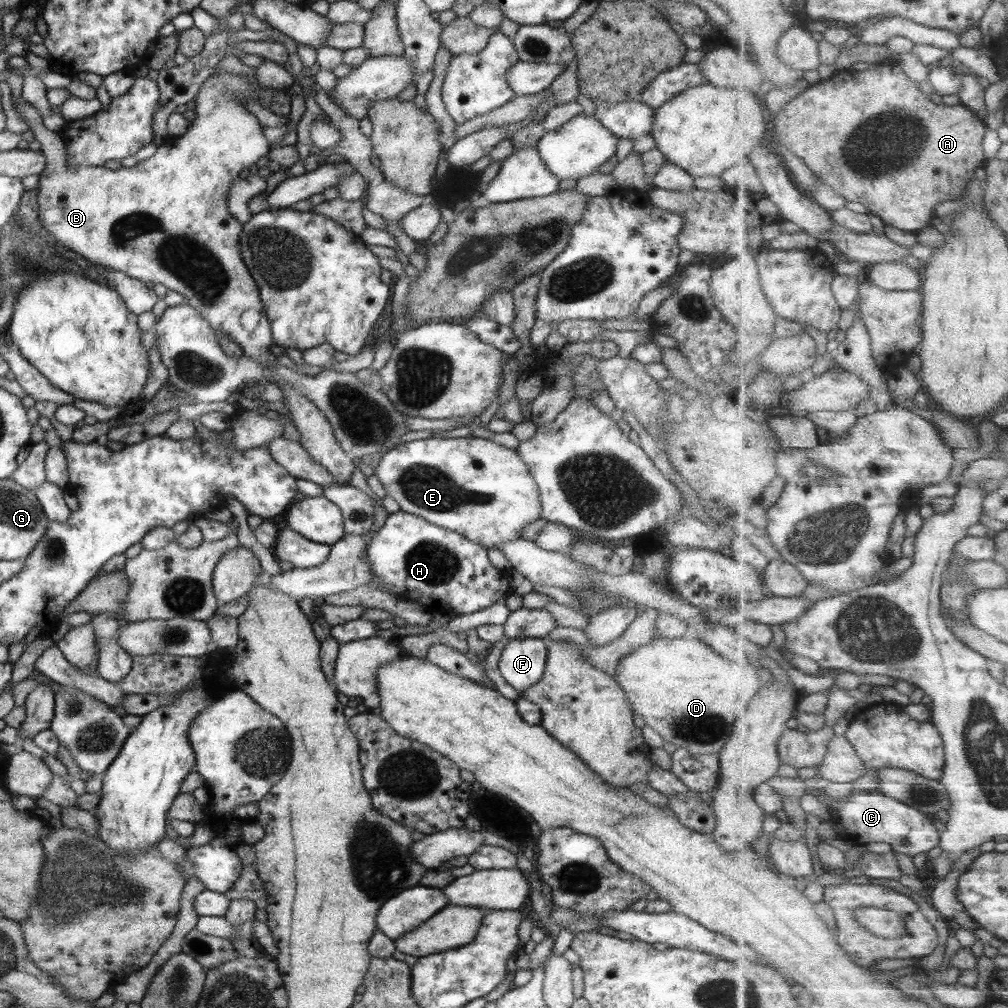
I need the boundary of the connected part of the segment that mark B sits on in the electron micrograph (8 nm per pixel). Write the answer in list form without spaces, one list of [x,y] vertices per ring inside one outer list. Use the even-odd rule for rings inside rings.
[[[208,77],[190,105],[196,118],[190,122],[188,132],[172,138],[172,144],[162,144],[148,160],[120,170],[67,164],[62,137],[45,128],[38,108],[23,98],[13,106],[42,145],[40,152],[44,154],[46,164],[37,188],[37,216],[53,239],[94,265],[125,272],[145,283],[164,284],[168,290],[183,294],[186,303],[215,328],[217,336],[219,332],[226,333],[240,344],[244,353],[273,369],[280,365],[276,362],[276,355],[268,351],[268,346],[274,343],[270,319],[264,312],[258,285],[242,260],[239,242],[243,224],[230,214],[225,199],[230,185],[240,173],[244,169],[250,170],[271,150],[270,142],[263,135],[263,127],[248,109],[238,104],[239,99],[218,77]]]

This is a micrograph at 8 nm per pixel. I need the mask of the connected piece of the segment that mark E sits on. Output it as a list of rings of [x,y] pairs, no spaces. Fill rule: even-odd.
[[[431,437],[400,443],[383,453],[374,467],[375,475],[386,487],[387,495],[406,512],[421,516],[436,526],[458,532],[468,540],[493,548],[495,544],[521,538],[521,530],[541,518],[541,496],[527,464],[516,449],[502,446],[490,439],[473,437]]]

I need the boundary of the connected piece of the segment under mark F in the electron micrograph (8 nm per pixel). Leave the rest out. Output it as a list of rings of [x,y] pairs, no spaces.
[[[540,638],[510,639],[503,649],[498,669],[503,679],[519,694],[544,675],[548,650]]]

